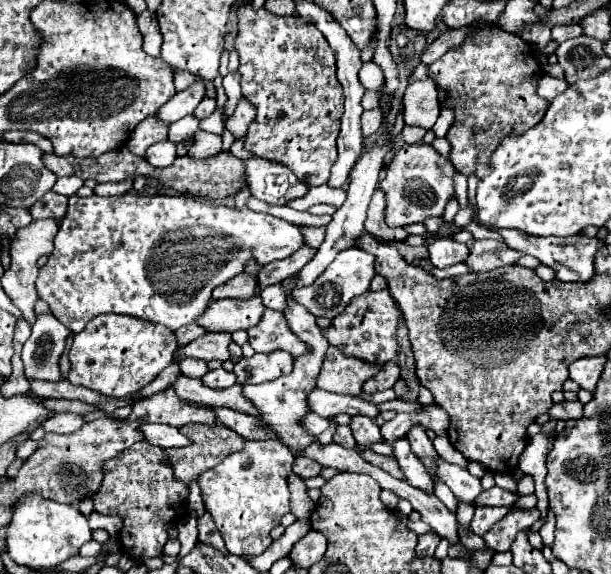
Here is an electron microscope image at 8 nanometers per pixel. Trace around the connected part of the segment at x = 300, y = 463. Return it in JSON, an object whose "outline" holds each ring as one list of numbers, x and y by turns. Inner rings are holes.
{"outline":[[297,456,295,464,293,464,293,472,305,480,305,478,311,478,311,476,319,476,321,466,307,456]]}

